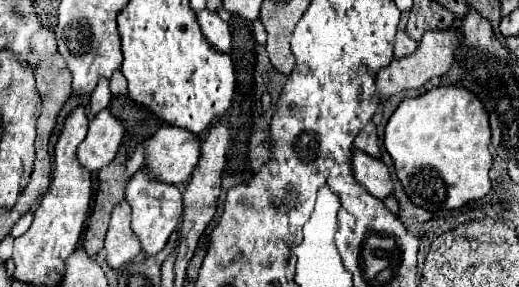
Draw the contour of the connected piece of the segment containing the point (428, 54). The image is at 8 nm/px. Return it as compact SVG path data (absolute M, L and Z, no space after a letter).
M448 29L448 31L440 31L440 33L426 33L418 45L418 49L402 59L394 59L388 67L380 69L376 73L376 93L380 97L380 103L384 103L388 97L400 93L400 91L408 91L408 89L420 89L422 85L426 85L432 77L440 77L444 75L452 61L454 61L454 47L458 45L458 35L456 29Z

